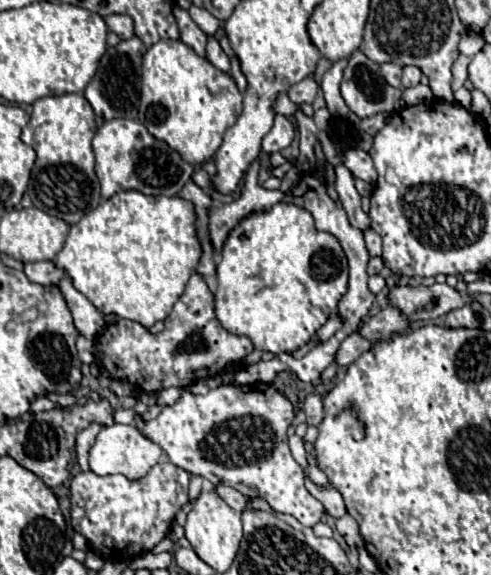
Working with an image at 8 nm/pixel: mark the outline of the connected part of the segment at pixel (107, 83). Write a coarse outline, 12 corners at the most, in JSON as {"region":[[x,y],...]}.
{"region":[[146,46],[108,48],[86,86],[94,114],[136,118]]}

